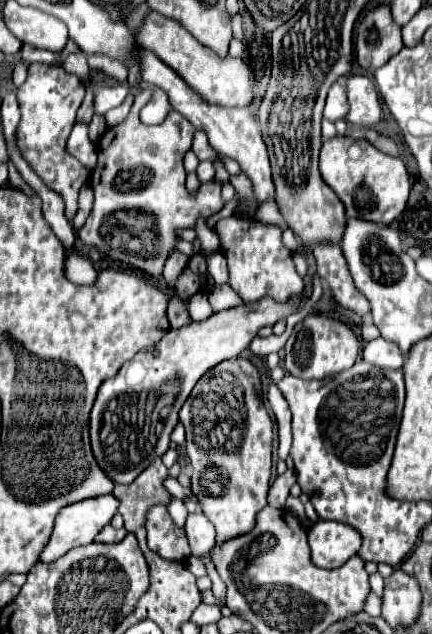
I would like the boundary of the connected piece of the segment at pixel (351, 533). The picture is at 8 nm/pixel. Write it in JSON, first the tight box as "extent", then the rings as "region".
{"extent":[308,521,360,569],"region":[[[316,521],[308,531],[312,563],[322,569],[336,569],[360,549],[360,533],[338,521]]]}

